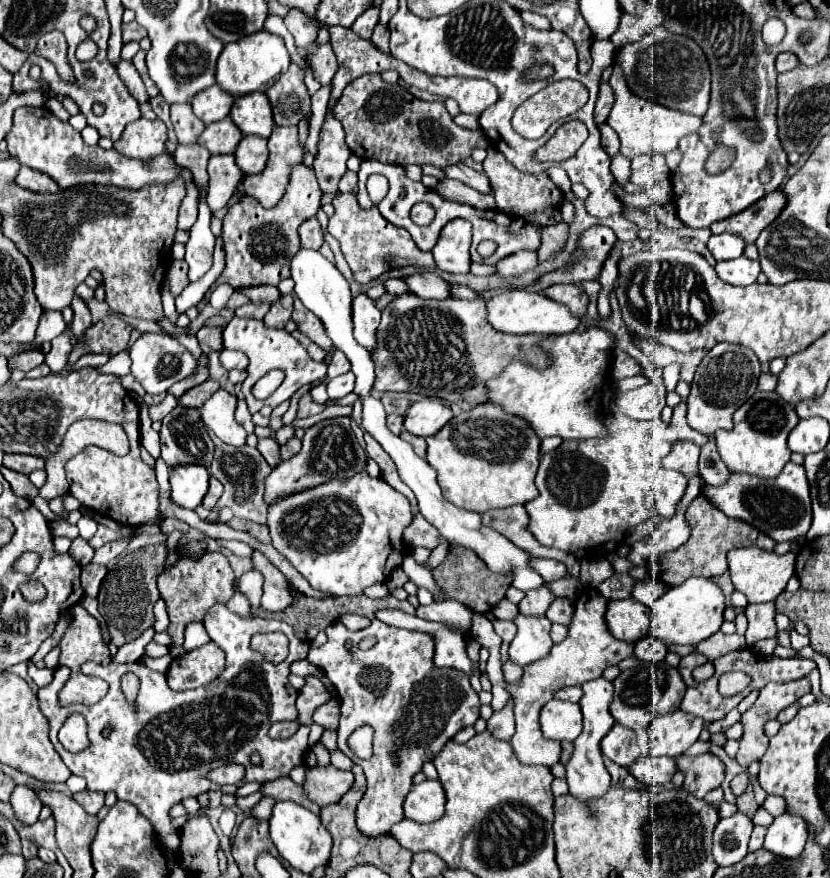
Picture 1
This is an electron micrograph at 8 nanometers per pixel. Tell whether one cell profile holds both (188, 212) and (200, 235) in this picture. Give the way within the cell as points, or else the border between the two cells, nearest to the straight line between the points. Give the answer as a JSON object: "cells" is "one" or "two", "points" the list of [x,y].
{"cells":"two","points":[[190,232],[190,230],[193,228],[193,225],[197,222],[198,219],[197,205],[200,190]]}

